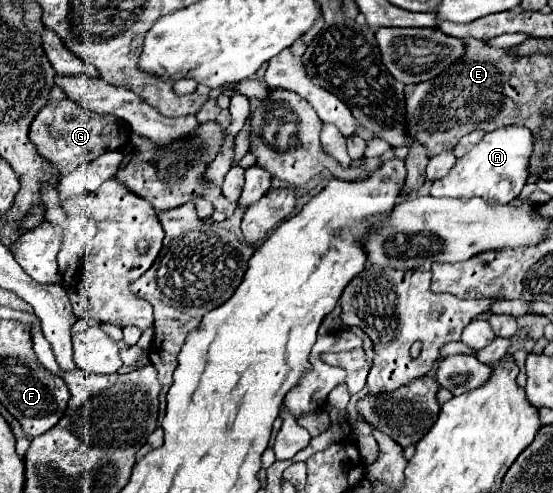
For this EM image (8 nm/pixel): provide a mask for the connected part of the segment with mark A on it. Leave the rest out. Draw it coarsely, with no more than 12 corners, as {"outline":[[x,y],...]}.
{"outline":[[528,128],[488,132],[430,196],[508,204],[528,180]]}

